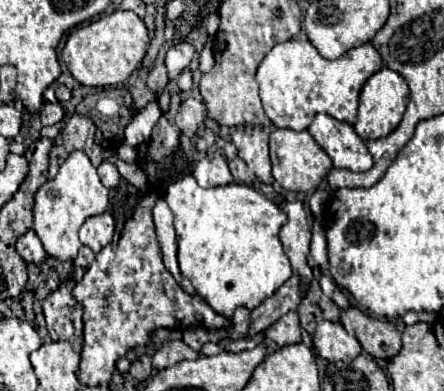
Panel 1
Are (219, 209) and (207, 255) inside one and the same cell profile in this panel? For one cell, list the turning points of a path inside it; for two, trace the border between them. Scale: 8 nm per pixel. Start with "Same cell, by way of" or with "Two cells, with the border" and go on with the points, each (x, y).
Same cell, by way of (211, 230)

